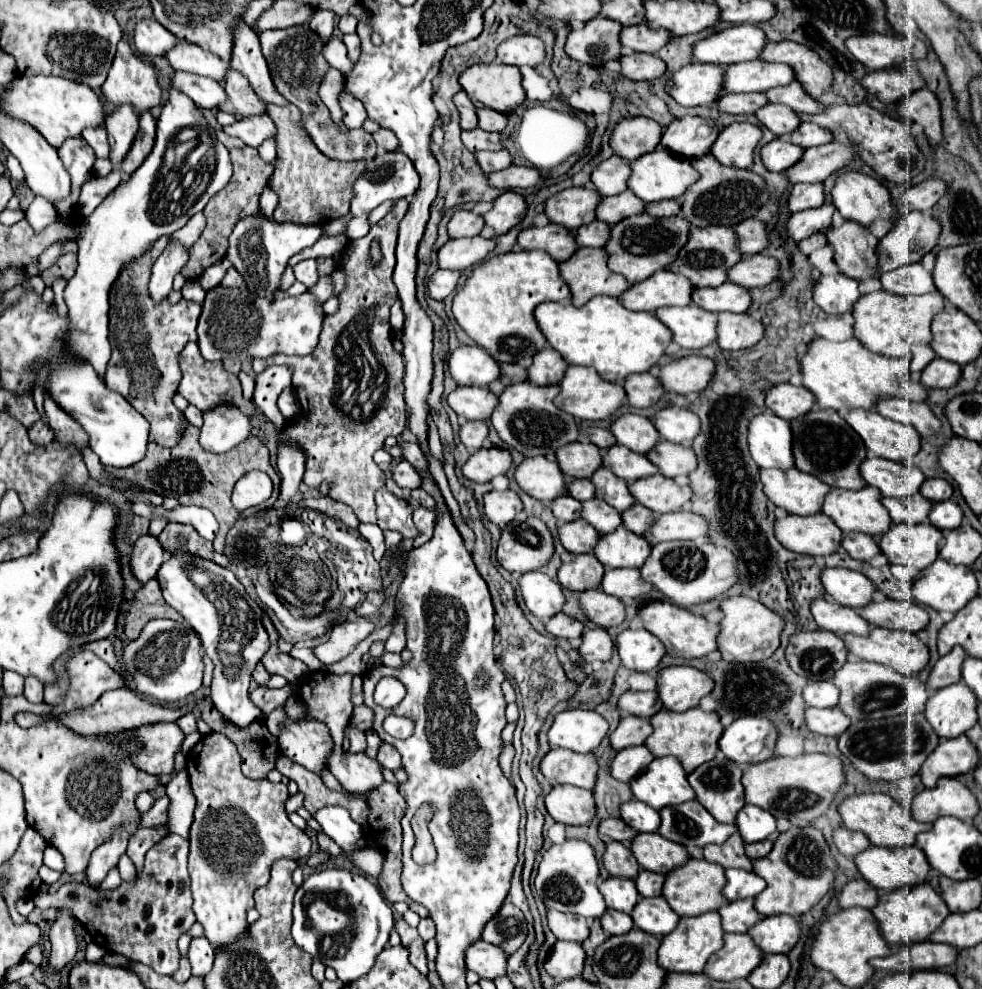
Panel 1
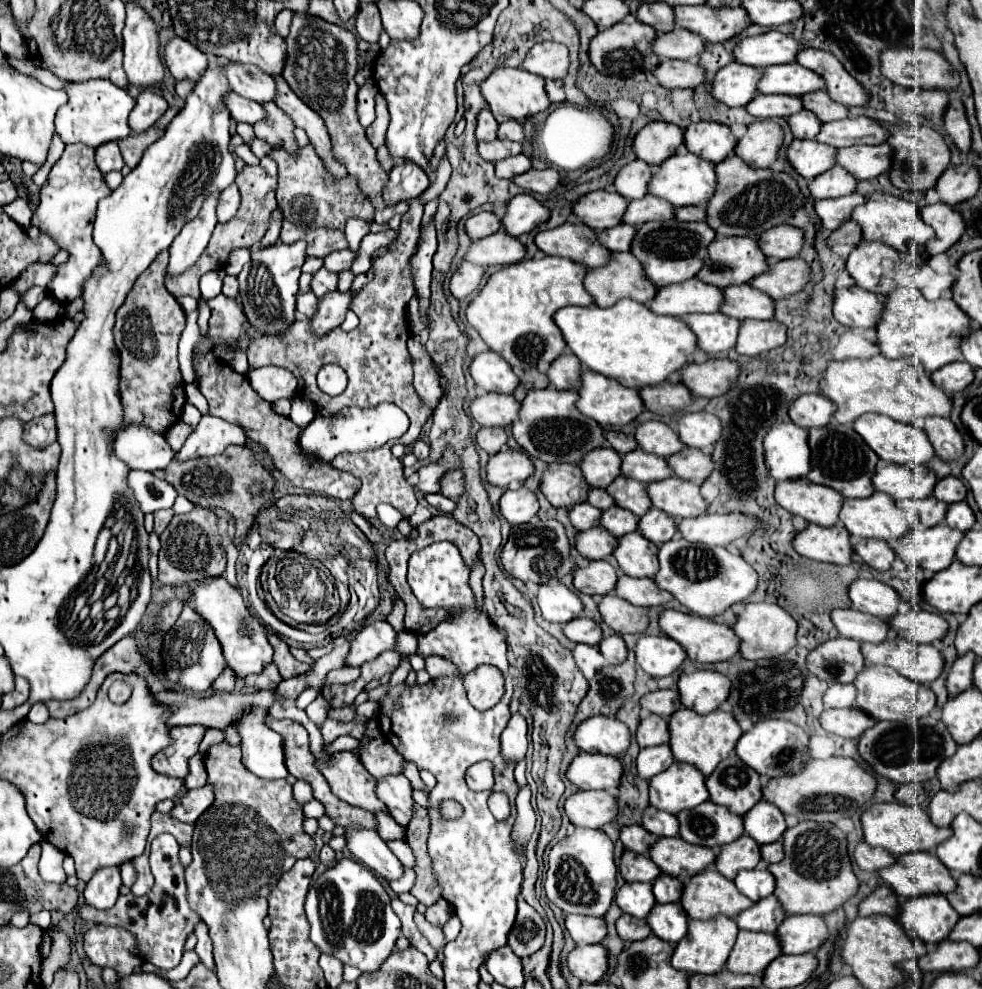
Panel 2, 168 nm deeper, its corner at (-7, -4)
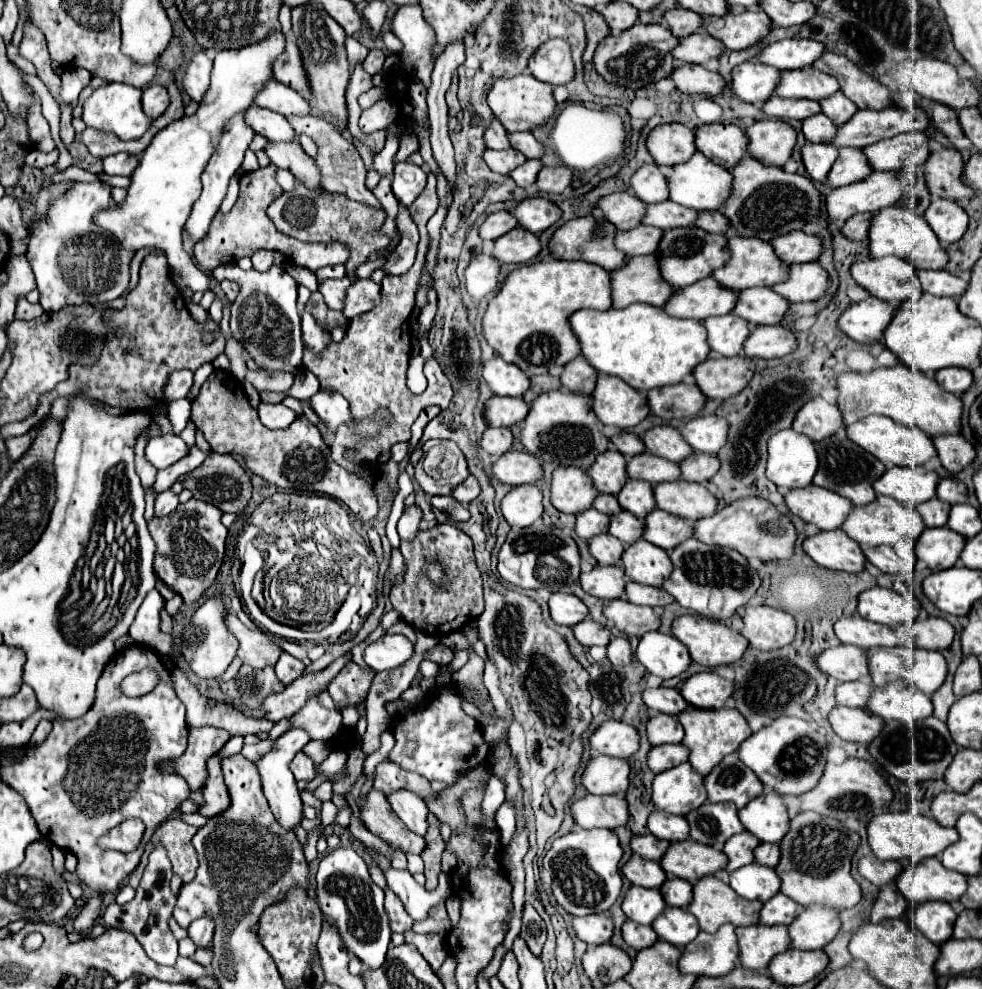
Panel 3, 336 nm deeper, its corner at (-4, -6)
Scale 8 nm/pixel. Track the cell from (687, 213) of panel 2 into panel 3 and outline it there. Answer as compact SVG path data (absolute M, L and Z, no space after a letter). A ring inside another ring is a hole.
M699 212L695 226L713 232L713 234L725 234L727 232L727 218L721 212Z

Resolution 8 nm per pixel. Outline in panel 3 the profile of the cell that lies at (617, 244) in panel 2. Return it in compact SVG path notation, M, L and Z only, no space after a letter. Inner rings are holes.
M639 224L637 228L631 228L627 232L617 232L615 234L615 248L625 252L627 258L651 254L651 252L655 252L655 244L659 244L661 234L663 232L659 228Z

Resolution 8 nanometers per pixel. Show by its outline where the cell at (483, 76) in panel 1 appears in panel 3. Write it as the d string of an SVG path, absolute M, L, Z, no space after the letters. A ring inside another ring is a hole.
M525 72L513 78L495 80L487 96L487 104L493 110L493 114L499 118L499 122L505 126L507 132L523 132L523 130L531 130L533 126L541 126L551 118L551 114L555 112L555 100L551 92L553 92L553 86L539 82L537 78Z

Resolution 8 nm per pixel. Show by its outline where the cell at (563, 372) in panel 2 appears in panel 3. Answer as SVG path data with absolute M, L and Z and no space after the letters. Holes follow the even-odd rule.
M577 356L569 364L565 364L565 370L561 374L561 386L569 392L591 394L595 388L597 376L599 374L595 372L595 368L591 368L591 364L583 360L583 356Z

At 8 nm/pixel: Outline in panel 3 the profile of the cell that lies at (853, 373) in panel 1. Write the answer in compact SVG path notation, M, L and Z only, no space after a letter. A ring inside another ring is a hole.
M897 364L891 368L875 368L871 372L843 372L837 376L839 410L843 412L843 424L849 426L865 416L881 414L905 426L919 426L929 436L959 434L961 432L961 398L941 390L935 380L923 372Z

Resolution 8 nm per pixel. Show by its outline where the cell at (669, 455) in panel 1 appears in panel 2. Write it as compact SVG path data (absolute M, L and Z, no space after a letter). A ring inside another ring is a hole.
M684 448L682 452L668 458L668 464L682 480L694 480L702 484L714 470L714 462L710 454L704 454L698 448Z

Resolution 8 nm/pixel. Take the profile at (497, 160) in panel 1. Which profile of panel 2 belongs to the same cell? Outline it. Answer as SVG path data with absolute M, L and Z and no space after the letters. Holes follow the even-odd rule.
M524 154L518 156L510 156L506 160L500 160L494 164L496 168L496 176L498 178L514 178L518 174L524 174L526 170L530 170L530 158L526 158Z

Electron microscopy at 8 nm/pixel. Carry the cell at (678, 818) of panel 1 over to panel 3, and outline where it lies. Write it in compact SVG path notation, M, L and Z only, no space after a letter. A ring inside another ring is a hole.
M705 802L703 806L691 810L685 820L691 826L691 840L707 846L721 848L733 834L743 832L743 824L737 818L737 808L731 802L713 804Z

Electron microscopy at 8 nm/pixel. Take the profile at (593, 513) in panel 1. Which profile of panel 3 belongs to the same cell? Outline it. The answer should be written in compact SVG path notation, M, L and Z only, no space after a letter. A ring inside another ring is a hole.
M625 510L619 514L613 514L609 534L613 534L615 538L619 538L623 544L629 546L643 536L643 520L639 520L637 516Z

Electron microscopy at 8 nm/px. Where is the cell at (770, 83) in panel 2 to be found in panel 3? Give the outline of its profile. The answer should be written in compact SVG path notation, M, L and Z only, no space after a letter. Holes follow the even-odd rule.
M807 66L801 70L781 72L781 80L775 88L775 96L823 100L837 90L839 90L839 82L833 76L825 76L823 72Z

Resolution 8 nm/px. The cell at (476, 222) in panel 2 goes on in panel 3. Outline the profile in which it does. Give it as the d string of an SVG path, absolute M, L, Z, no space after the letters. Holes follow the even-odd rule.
M493 212L487 216L487 220L479 226L479 236L483 240L495 240L503 234L507 234L509 230L513 230L517 226L517 220L511 216L511 212Z

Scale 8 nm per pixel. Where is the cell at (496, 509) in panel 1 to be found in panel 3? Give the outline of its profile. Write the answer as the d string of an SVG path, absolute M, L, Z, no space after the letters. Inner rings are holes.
M523 484L511 488L511 492L501 500L501 512L511 526L525 528L531 526L543 514L543 494L533 484Z

